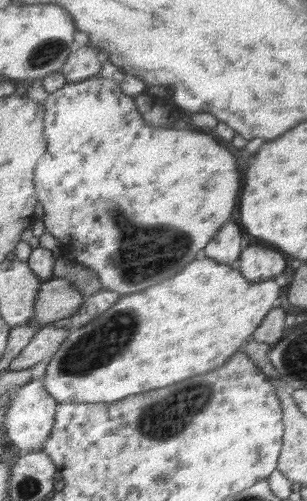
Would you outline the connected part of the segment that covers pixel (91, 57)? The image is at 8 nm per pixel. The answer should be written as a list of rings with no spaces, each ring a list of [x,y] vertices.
[[[87,46],[75,51],[71,59],[62,69],[69,82],[80,82],[102,73],[105,63],[99,61],[101,49],[96,46]]]

